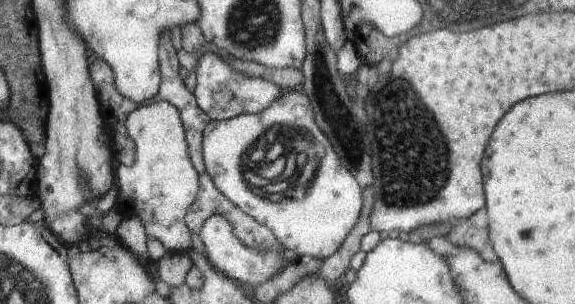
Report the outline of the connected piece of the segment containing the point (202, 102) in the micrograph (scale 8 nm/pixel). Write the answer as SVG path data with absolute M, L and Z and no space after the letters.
M204 50L195 70L197 83L193 95L199 109L212 121L223 121L243 114L258 114L282 94L276 83L262 76L255 77L235 71L212 51Z

